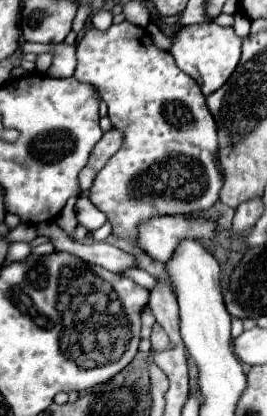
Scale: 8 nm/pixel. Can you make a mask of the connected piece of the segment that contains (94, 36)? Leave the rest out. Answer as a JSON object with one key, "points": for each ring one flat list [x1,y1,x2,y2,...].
{"points":[[121,22,113,24,107,32,87,30,79,42,77,62,75,78,99,88,101,98,109,106,113,128,123,132,121,148,109,158,89,190,89,200,105,212,113,234,137,246,137,226,145,218,153,218,155,208,163,208,163,214,191,214,195,208,211,208,219,200,223,186,223,172,219,174,217,168,221,166,217,158,217,124,213,124,197,82,177,68,171,52,153,46,145,28]]}

